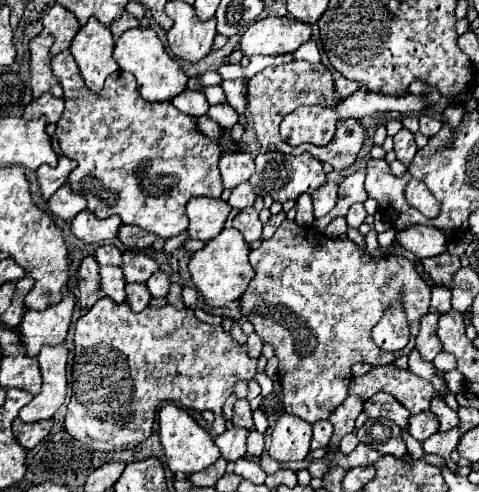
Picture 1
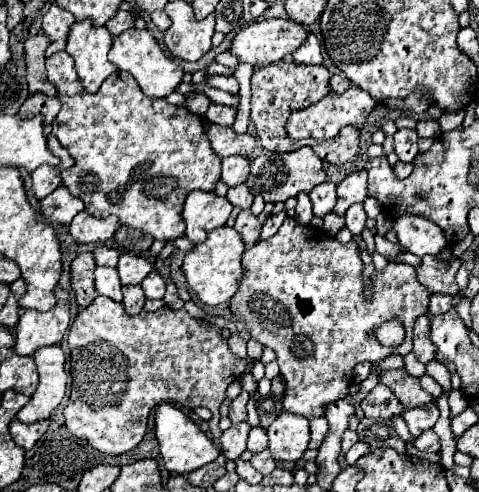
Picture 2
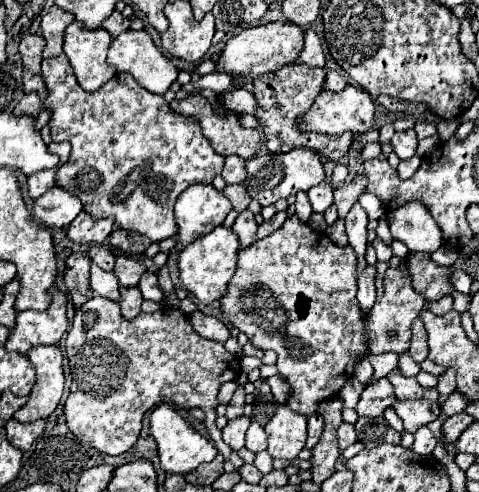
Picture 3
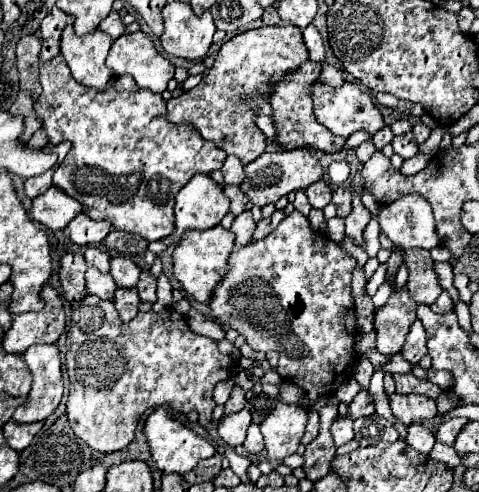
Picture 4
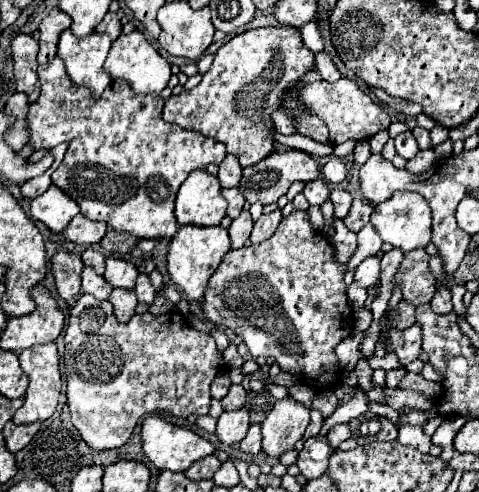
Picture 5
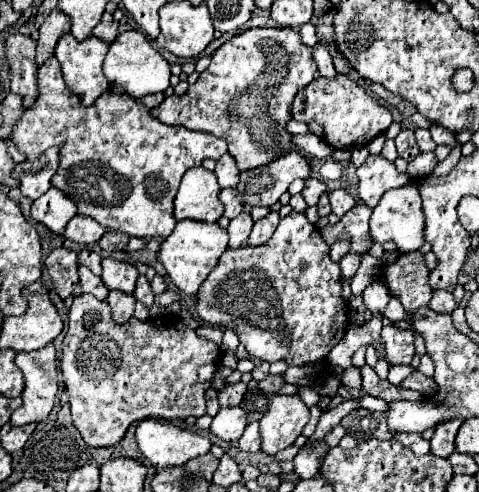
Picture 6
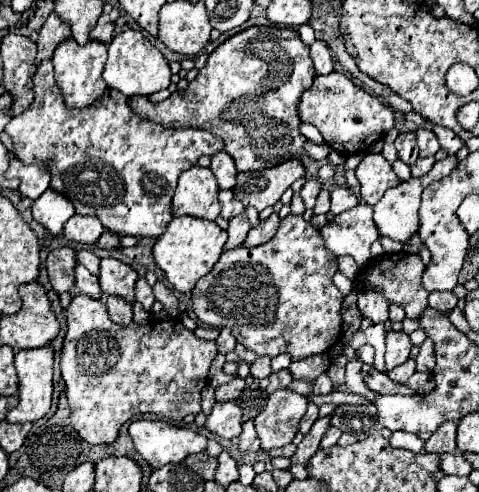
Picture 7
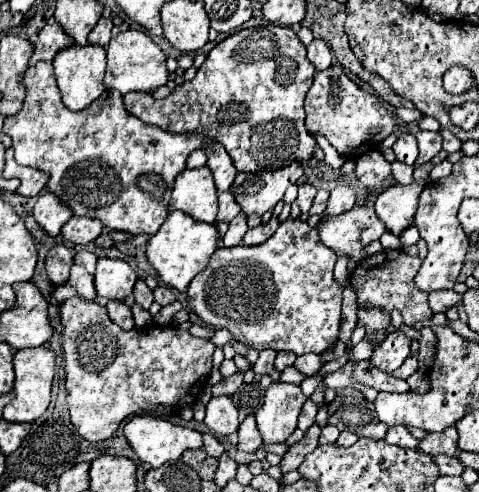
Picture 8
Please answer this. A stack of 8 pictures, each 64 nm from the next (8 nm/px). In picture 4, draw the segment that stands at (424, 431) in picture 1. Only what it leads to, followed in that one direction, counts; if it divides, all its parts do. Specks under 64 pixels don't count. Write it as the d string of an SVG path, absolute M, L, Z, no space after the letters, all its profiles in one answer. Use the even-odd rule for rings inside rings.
M394 392L390 396L390 408L394 416L400 422L404 422L404 426L436 416L436 402L420 394L396 394Z

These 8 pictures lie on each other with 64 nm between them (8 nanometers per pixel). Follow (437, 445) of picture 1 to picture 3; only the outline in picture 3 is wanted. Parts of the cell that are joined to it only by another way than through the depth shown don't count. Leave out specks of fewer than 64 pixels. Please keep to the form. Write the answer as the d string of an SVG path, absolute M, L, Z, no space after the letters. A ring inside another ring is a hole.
M420 426L416 432L414 432L414 444L412 444L412 450L420 456L430 456L432 450L436 446L436 438L434 434L426 428L426 426Z

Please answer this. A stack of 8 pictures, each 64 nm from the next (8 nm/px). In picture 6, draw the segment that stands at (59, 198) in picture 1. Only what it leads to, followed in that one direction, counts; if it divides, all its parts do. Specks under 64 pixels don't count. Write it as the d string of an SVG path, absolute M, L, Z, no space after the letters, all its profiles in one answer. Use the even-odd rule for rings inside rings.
M50 188L32 204L32 218L48 226L54 234L64 232L64 224L76 214L76 204L58 188Z

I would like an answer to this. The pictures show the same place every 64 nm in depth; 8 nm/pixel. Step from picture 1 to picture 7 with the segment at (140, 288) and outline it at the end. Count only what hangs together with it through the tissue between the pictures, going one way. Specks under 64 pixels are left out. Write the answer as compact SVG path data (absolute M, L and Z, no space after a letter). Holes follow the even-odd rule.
M110 296L106 300L106 306L108 306L108 314L110 314L112 322L116 322L120 326L132 324L132 306L126 300L120 300L118 296Z

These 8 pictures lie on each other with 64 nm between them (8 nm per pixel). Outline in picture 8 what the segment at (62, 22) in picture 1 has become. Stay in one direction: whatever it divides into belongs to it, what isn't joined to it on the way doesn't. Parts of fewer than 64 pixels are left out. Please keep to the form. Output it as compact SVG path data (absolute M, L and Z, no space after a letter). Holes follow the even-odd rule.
M50 18L34 42L34 54L30 58L30 66L38 64L40 60L52 62L60 50L70 48L72 44L74 44L74 40L64 34L64 30L56 24L54 18Z

